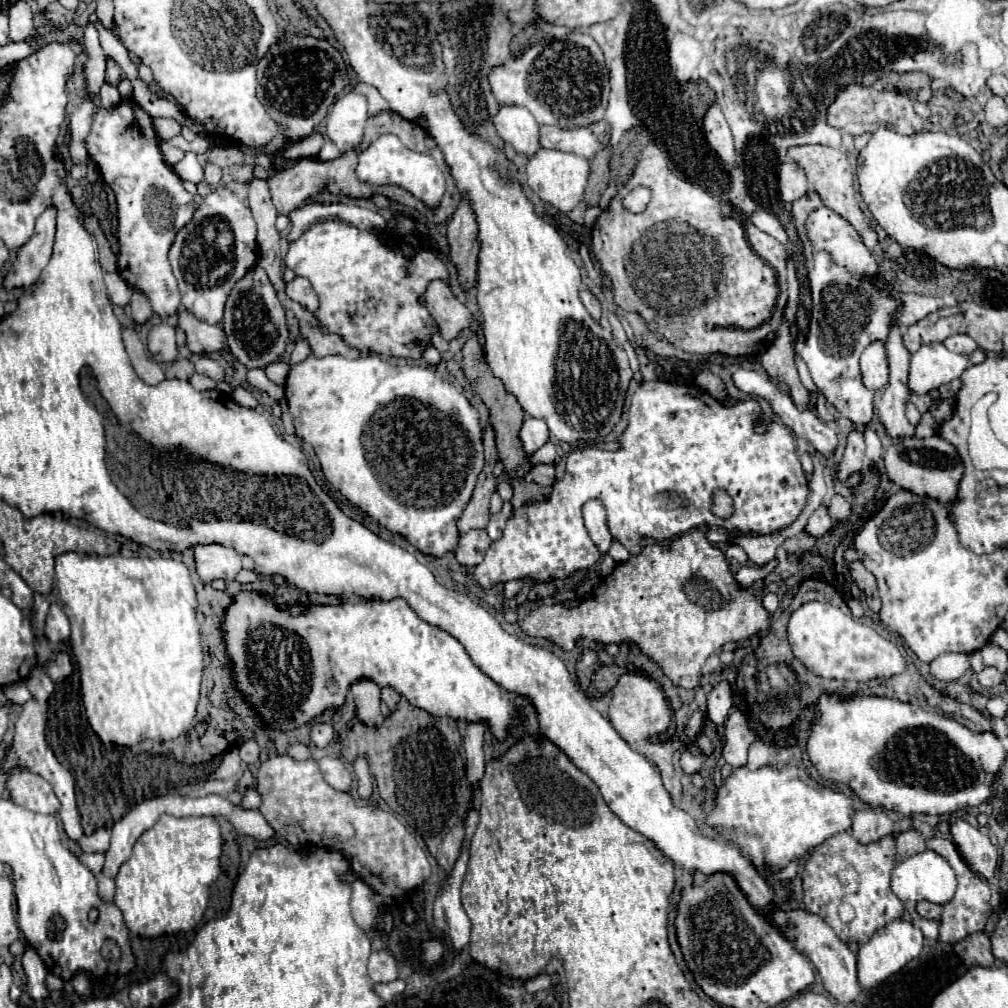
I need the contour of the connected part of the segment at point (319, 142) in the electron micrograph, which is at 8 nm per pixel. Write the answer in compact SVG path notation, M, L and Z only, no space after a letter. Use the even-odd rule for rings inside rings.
M313 132L311 136L307 136L305 140L301 142L295 142L291 144L287 150L285 150L285 158L293 158L293 160L299 160L299 158L315 158L319 154L323 146L323 136L319 132Z

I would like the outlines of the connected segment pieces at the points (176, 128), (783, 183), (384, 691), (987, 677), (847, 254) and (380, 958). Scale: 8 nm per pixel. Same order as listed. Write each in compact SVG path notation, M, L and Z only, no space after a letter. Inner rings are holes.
M155 118L153 124L155 124L155 132L161 140L171 140L173 136L177 136L181 132L179 122L175 122L171 118Z
M795 162L783 164L779 170L779 194L783 202L795 202L801 196L805 196L807 190L809 190L809 184L803 168L799 168L799 164Z
M385 686L385 688L381 688L381 700L383 700L383 702L389 706L389 710L393 712L395 706L397 706L397 702L399 702L399 694L397 694L395 688Z
M993 666L983 668L977 676L979 676L979 684L981 684L985 690L991 690L991 688L995 688L995 686L999 686L999 684L1003 682L1003 674L1001 674L997 668L993 668Z
M819 206L817 210L813 210L807 218L807 236L811 240L813 250L825 250L833 256L833 262L845 266L853 276L861 278L863 274L867 274L871 280L875 280L875 272L877 272L877 258L865 248L861 236L857 234L857 230L839 214L835 214L833 210L829 210L827 206Z
M389 950L371 952L369 976L375 984L387 984L387 982L393 982L397 978L397 962Z

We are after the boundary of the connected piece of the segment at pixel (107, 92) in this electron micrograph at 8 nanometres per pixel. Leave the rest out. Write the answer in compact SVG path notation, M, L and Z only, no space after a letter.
M107 82L101 86L99 96L101 96L101 106L103 106L103 108L111 108L111 106L115 106L117 102L121 102L121 96L119 96L117 86L107 84Z

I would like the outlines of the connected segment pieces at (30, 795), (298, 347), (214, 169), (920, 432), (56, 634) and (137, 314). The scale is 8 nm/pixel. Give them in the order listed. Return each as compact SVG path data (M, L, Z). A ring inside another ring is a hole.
M11 768L7 778L7 792L15 804L21 804L39 814L57 814L59 798L55 796L51 784L27 768Z
M299 338L299 340L295 342L295 350L293 350L293 354L291 354L291 364L303 362L309 354L311 354L311 346L309 346L309 342L307 342L305 338Z
M207 164L207 168L205 168L205 176L203 176L203 182L207 182L207 184L211 184L211 186L215 186L215 184L219 184L219 180L221 180L221 168L217 166L217 164Z
M925 412L922 414L919 426L915 428L915 436L917 436L917 438L933 436L933 434L937 434L937 428L939 428L939 424L937 424L937 420L933 418L933 414L931 414L931 412Z
M53 602L51 608L49 608L49 614L47 614L47 622L45 622L45 636L49 642L53 644L61 644L65 640L69 640L69 620L63 612L63 608Z
M133 290L133 296L131 296L131 316L133 316L133 320L137 324L143 324L143 322L147 322L153 316L149 298L141 290Z

